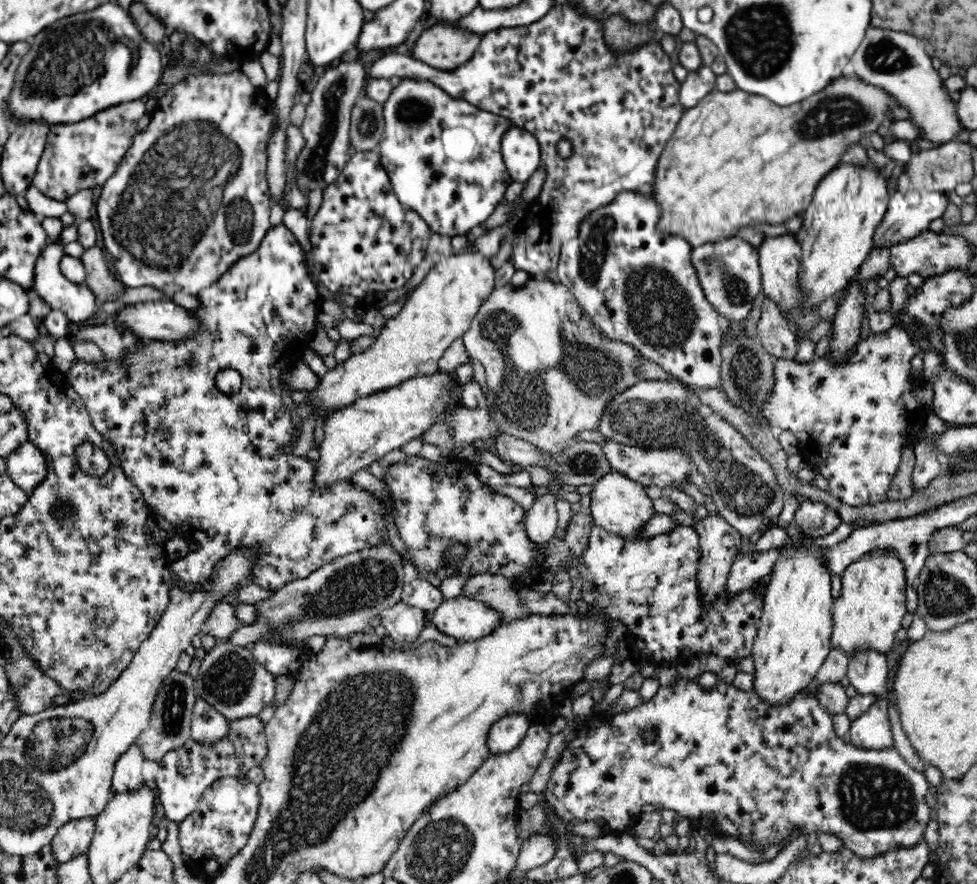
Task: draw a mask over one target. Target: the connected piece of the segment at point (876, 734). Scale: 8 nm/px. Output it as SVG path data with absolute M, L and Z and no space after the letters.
M885 698L876 700L867 712L852 722L846 738L852 745L863 749L882 750L894 747Z

